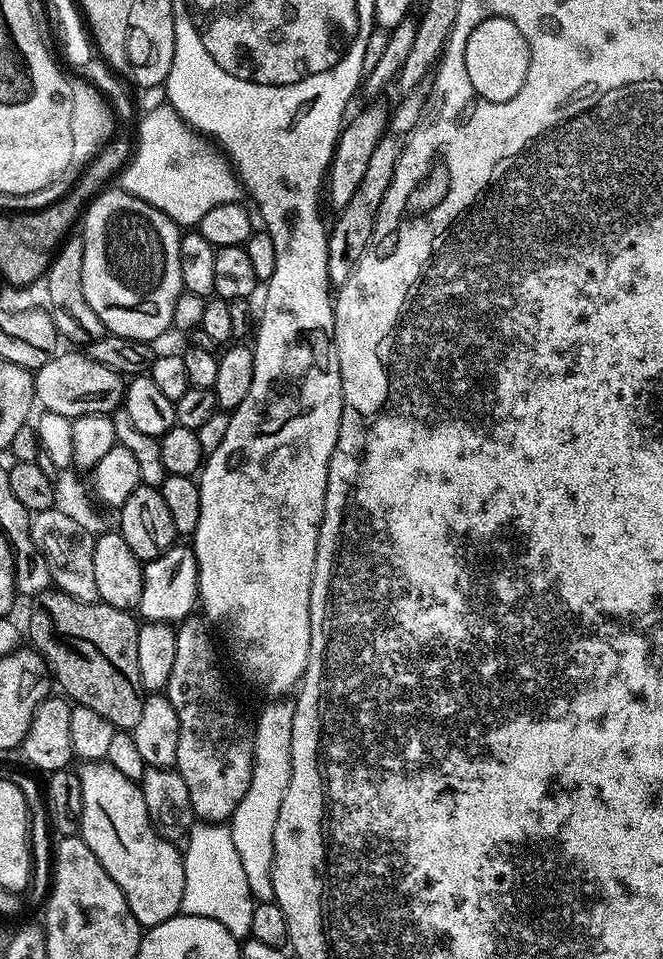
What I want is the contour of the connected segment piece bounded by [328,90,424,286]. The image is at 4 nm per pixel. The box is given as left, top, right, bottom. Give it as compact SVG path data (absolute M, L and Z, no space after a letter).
M413 90L403 97L397 108L391 109L388 118L388 130L384 137L374 146L374 154L370 162L366 162L366 174L358 190L354 190L354 198L346 202L346 206L335 213L336 221L330 224L328 234L328 279L333 285L345 284L368 244L372 240L372 231L376 225L376 215L382 206L382 198L386 198L386 190L390 190L390 182L394 178L394 166L398 166L398 158L402 158L404 141L409 132L416 127L420 111L424 108L424 96L420 90Z

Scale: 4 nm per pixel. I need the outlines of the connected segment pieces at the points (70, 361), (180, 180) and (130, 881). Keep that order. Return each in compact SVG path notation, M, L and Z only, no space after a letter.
M72 351L76 352L68 352L65 356L63 354L57 354L52 357L50 362L46 362L41 368L35 369L34 396L38 401L39 407L45 412L62 414L69 418L75 418L77 416L99 416L101 414L115 412L117 408L121 407L124 399L124 390L126 387L125 377L114 370L110 370L106 366L102 366L98 362L94 362L83 351Z
M158 106L144 112L139 120L140 141L135 141L134 155L119 177L123 191L162 210L178 226L199 225L206 210L241 199L242 185L227 155L211 139L191 128L173 108Z
M105 759L86 760L79 766L78 775L82 782L79 835L83 836L86 846L94 850L94 858L102 862L102 870L118 882L141 929L147 930L174 918L180 912L184 889L181 849L161 836L152 824L137 781L114 770Z

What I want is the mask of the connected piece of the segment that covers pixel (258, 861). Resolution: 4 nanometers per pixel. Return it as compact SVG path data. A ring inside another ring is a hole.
M276 698L273 704L268 704L260 712L260 717L254 720L254 758L250 786L246 786L246 794L242 802L234 810L230 821L234 846L238 849L238 858L242 858L242 871L246 873L246 882L252 891L253 901L274 901L274 882L272 867L274 866L274 825L278 822L278 809L282 806L282 798L286 798L286 790L290 786L292 773L292 727L294 726L295 703L291 699Z

